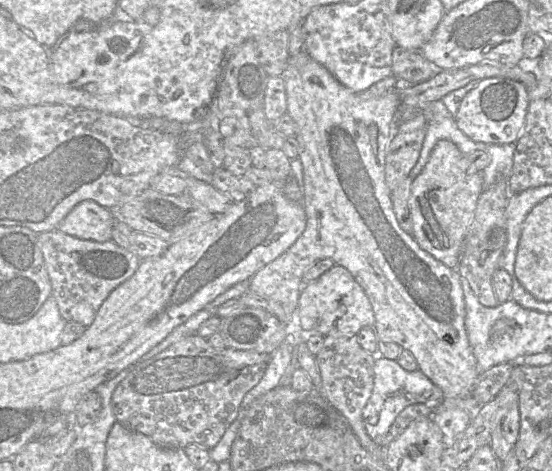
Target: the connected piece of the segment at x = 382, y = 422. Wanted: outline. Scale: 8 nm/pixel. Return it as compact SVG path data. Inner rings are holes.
M378 354L374 355L373 390L362 411L366 433L372 440L387 433L396 417L407 406L411 404L426 404L429 407L437 407L444 399L442 390L419 369L409 372L394 360L386 359Z

